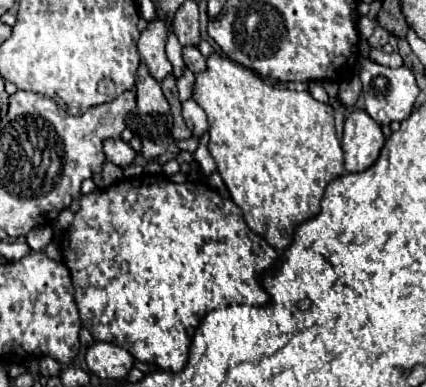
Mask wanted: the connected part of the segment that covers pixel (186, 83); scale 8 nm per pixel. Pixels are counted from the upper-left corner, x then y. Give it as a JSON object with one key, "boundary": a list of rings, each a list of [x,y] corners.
{"boundary":[[[186,68],[184,70],[183,76],[178,80],[176,80],[178,88],[178,98],[181,103],[190,99],[194,83],[195,83],[195,74]]]}

